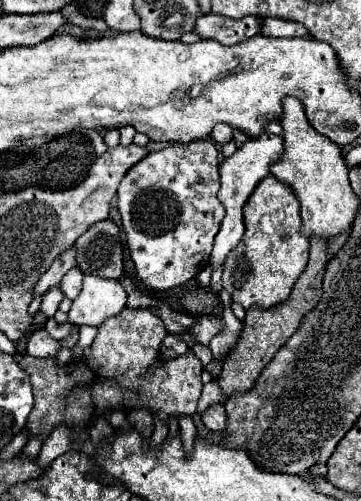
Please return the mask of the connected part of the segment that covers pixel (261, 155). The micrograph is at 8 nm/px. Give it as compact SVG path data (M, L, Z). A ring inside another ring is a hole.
M263 133L257 139L251 139L249 143L245 143L241 149L235 151L233 157L225 159L219 167L221 173L221 189L219 189L219 201L225 207L225 217L221 221L221 229L215 237L215 245L213 245L213 253L209 257L209 263L213 269L221 267L227 259L227 255L235 249L235 245L239 245L241 237L243 237L243 205L247 203L247 199L251 197L251 193L255 191L255 187L267 177L271 175L271 165L275 165L275 161L279 159L279 155L283 155L283 139L271 133Z

